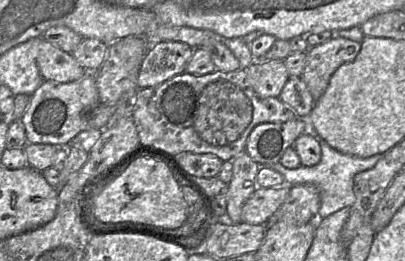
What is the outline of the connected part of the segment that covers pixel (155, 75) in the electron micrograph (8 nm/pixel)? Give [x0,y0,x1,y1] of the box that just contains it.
[137,41,194,88]

